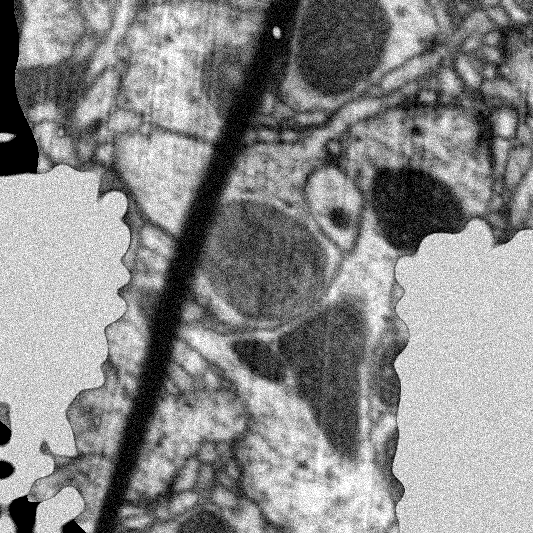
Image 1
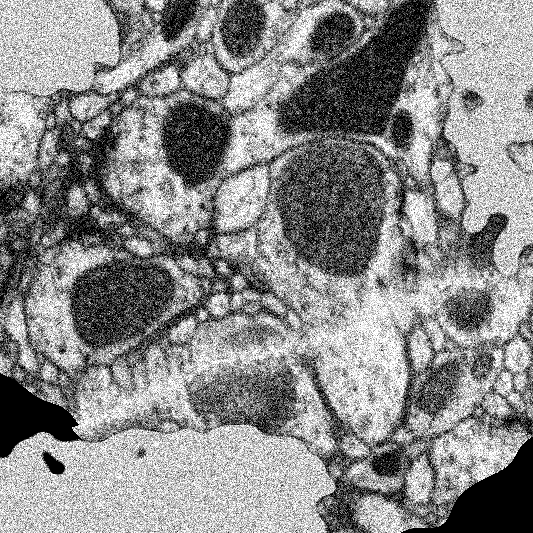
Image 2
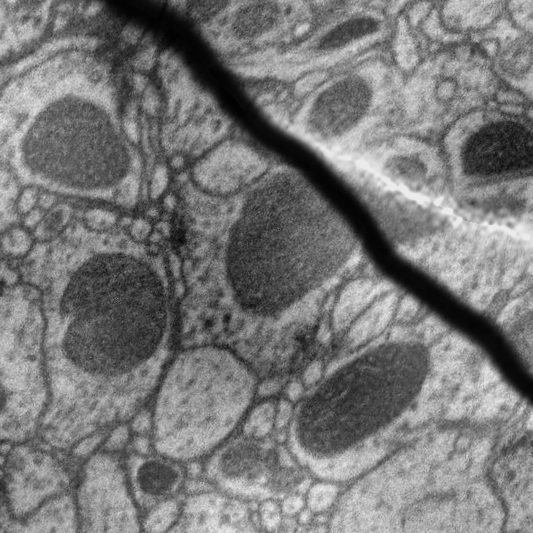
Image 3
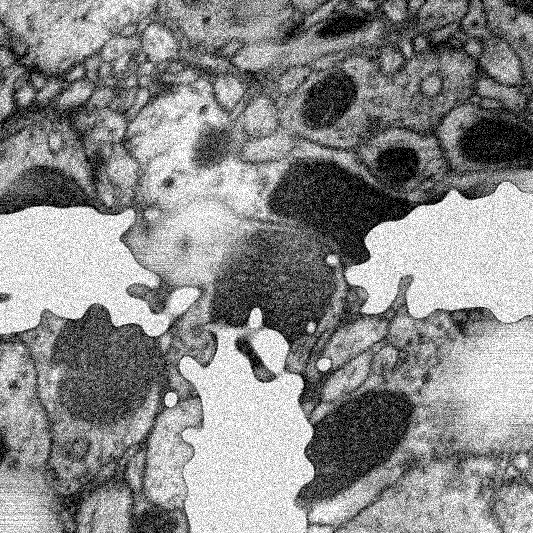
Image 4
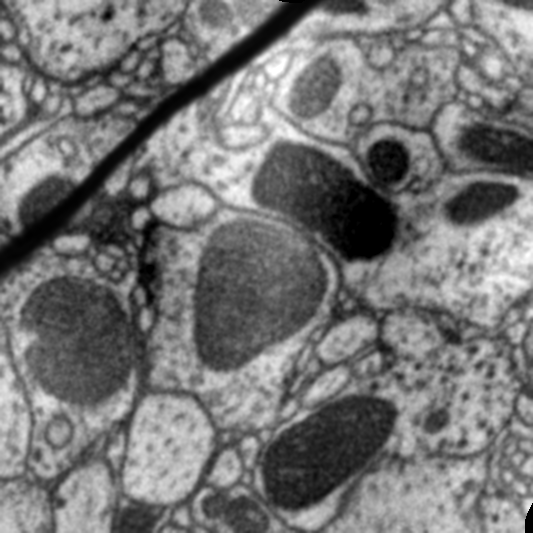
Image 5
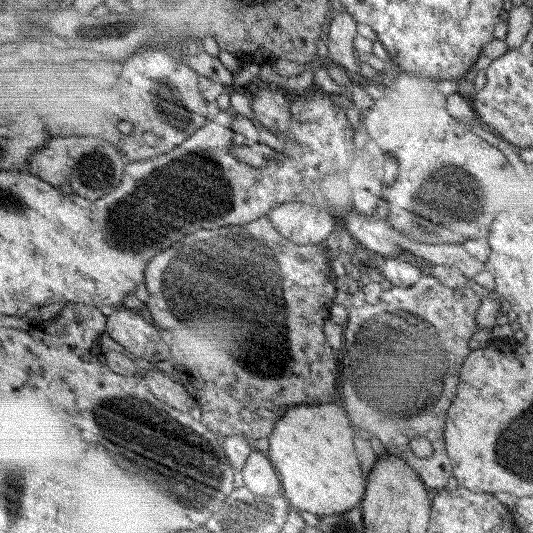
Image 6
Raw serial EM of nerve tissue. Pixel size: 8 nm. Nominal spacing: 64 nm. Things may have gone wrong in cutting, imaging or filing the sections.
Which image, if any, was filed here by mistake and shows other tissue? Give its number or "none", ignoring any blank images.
none

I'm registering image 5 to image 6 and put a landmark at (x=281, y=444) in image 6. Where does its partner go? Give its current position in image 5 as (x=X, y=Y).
(x=201, y=438)

